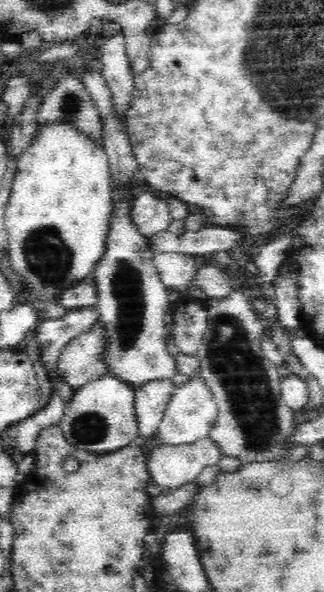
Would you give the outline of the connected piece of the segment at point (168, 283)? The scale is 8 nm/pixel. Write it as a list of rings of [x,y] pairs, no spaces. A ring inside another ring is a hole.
[[[155,254],[152,257],[153,268],[159,274],[159,280],[166,287],[181,289],[184,292],[191,283],[195,271],[198,269],[196,257],[187,254]]]

